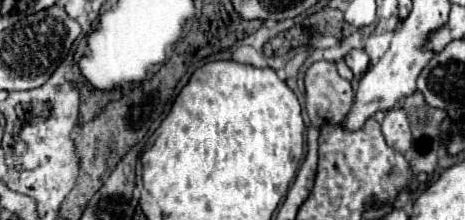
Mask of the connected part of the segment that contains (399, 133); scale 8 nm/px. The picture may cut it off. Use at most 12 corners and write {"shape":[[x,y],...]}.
{"shape":[[393,108],[381,122],[389,148],[405,154],[411,130],[403,108]]}

